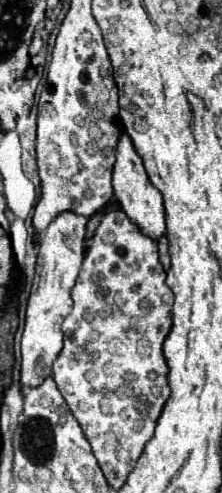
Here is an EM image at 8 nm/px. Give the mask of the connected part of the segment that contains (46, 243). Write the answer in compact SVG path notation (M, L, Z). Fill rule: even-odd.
M62 212L40 236L38 248L38 264L36 276L32 284L32 292L26 308L26 322L22 332L22 370L20 384L22 388L36 388L48 376L52 376L52 364L62 350L62 322L72 310L70 290L76 284L82 258L84 258L84 232L86 232L84 216L74 212Z

